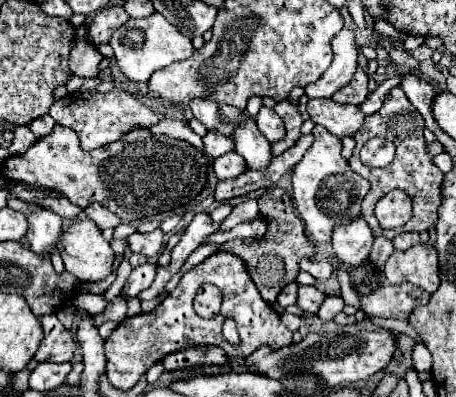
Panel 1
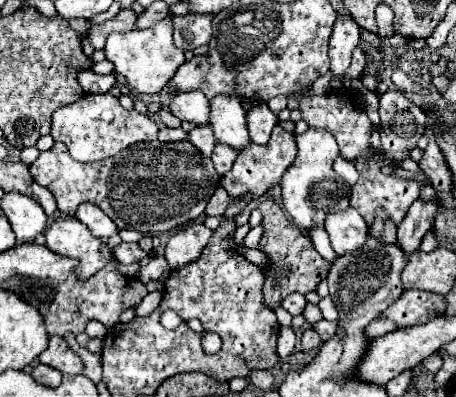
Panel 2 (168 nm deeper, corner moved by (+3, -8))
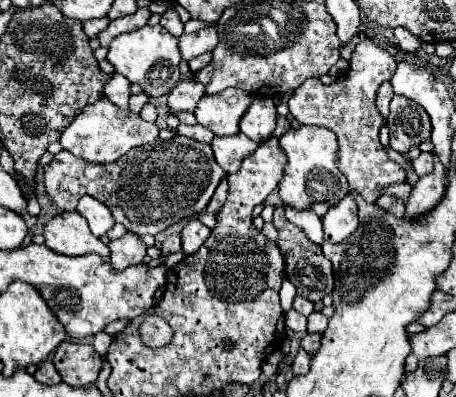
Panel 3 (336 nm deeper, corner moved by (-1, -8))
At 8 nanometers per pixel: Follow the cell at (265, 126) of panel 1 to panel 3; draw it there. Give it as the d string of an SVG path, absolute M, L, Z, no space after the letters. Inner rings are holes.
M268 96L256 98L248 112L240 120L240 132L244 132L250 140L262 142L272 136L276 128L276 106Z

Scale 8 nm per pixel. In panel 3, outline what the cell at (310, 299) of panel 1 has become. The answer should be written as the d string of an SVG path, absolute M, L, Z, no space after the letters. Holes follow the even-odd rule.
M314 312L308 316L308 330L310 334L322 334L324 328L328 326L328 318L322 312Z

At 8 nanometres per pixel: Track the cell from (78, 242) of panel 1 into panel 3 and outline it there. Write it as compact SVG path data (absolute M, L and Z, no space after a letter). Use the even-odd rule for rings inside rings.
M62 212L44 226L44 246L64 256L100 254L110 260L110 250L88 228L88 222L78 212Z

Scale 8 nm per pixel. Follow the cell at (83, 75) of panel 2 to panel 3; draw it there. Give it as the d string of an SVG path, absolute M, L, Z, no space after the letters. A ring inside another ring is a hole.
M114 74L112 80L106 84L104 94L108 100L112 100L112 104L116 104L118 108L128 108L128 98L130 98L130 84L124 76Z

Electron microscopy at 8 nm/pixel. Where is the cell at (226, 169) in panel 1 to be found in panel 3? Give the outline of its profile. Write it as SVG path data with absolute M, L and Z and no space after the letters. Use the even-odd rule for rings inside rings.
M238 132L236 136L214 136L210 146L214 150L216 162L224 168L226 174L232 174L240 170L242 160L248 154L252 154L258 144L248 140L248 136L244 136L242 132Z

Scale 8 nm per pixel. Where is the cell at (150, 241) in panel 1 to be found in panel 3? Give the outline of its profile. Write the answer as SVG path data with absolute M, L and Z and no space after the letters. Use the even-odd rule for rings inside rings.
M126 232L118 240L110 240L108 248L110 248L112 268L116 268L116 270L128 268L132 264L140 264L142 258L146 256L146 244L140 240L140 236L132 234L132 232Z

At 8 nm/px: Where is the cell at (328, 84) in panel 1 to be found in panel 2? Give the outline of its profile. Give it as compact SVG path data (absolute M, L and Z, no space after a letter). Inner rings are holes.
M338 16L330 36L330 72L334 78L348 78L346 70L352 60L352 50L360 42L360 28L350 16Z

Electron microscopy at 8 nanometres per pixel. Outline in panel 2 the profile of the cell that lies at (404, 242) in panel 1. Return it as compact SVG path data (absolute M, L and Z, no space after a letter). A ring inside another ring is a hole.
M416 200L410 206L406 218L398 226L398 242L396 242L400 244L400 248L404 248L406 254L418 250L422 236L432 228L434 214L436 214L436 202L424 204L422 200Z

